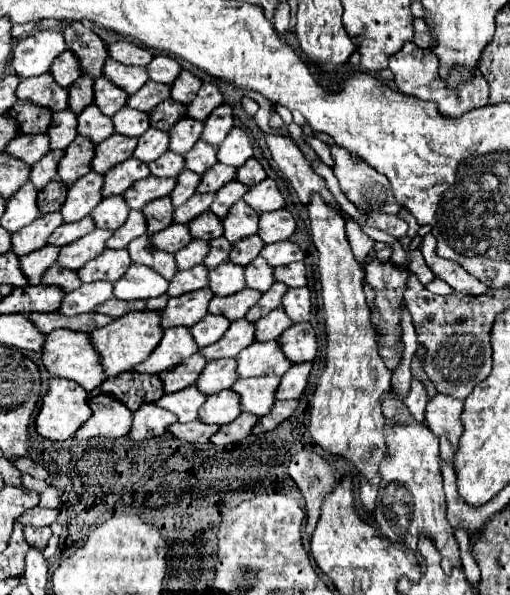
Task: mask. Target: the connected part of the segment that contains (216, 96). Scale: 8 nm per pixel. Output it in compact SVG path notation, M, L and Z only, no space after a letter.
M203 83L197 97L187 105L187 115L195 117L197 121L205 121L211 115L211 111L221 103L223 103L223 95L219 87L213 83Z

